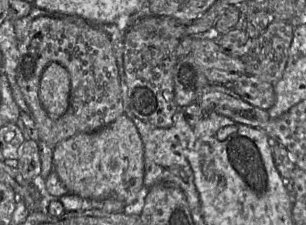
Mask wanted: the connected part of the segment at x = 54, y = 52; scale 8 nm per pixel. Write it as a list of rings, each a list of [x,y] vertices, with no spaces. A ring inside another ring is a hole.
[[[39,16],[35,18],[24,40],[19,42],[19,61],[17,82],[29,107],[32,118],[38,129],[39,138],[51,148],[67,138],[80,133],[91,133],[112,123],[117,117],[125,114],[121,93],[117,61],[110,36],[99,26],[78,25],[63,18]],[[56,62],[64,66],[70,75],[70,102],[67,111],[59,118],[51,118],[44,110],[39,99],[39,85],[45,67]]]

